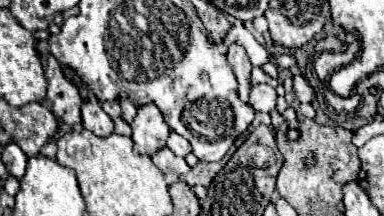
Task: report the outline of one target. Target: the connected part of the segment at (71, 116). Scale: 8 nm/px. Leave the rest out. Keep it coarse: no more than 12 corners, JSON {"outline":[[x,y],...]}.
{"outline":[[42,55],[52,113],[82,127],[82,97],[52,55]]}

